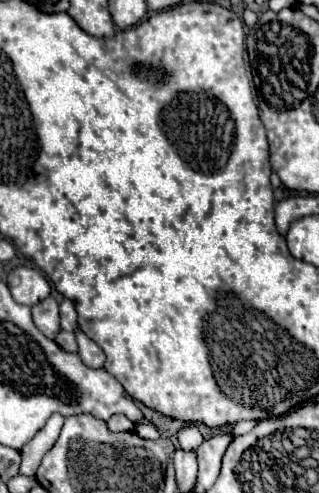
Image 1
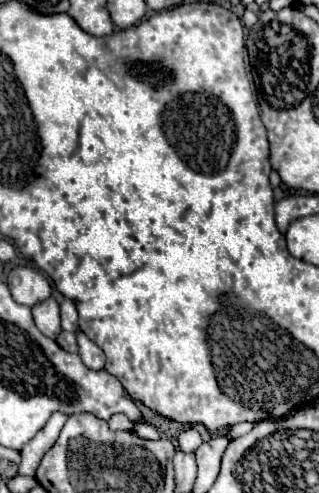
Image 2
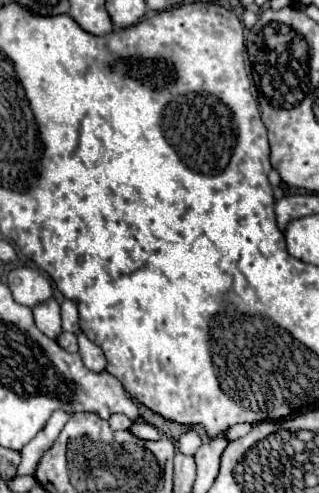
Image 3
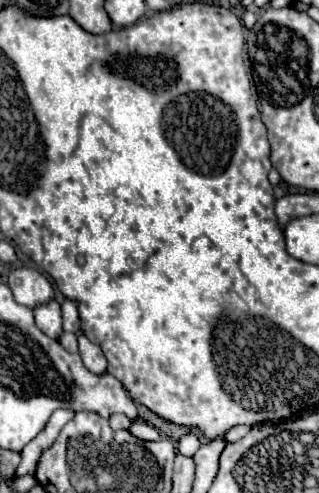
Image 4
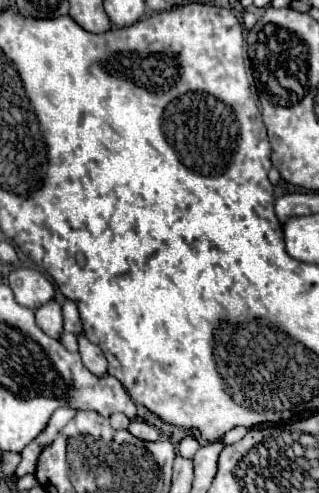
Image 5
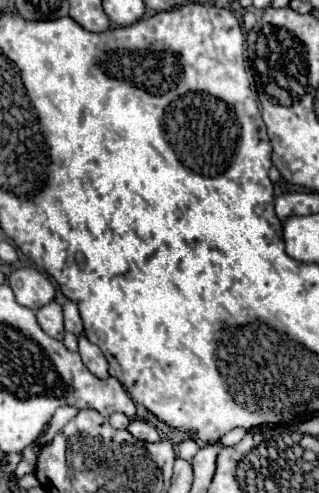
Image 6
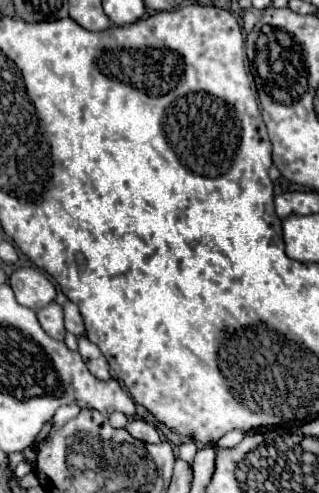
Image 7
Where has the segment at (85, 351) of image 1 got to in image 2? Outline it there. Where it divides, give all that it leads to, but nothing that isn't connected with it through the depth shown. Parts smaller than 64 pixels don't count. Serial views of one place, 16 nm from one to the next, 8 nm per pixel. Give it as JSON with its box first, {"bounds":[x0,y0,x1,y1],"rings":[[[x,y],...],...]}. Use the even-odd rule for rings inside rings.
{"bounds":[76,332,106,370],"rings":[[[76,332],[76,340],[78,340],[78,354],[82,358],[82,362],[92,368],[92,370],[102,370],[104,368],[104,362],[106,362],[106,356],[102,352],[100,346],[96,346],[88,336],[84,336],[84,332]]]}

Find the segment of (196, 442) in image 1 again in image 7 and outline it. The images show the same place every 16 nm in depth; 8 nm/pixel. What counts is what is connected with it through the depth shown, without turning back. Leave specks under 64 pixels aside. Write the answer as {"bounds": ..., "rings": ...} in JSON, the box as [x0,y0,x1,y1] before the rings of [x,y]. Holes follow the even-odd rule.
{"bounds":[178,440,196,462],"rings":[[[186,440],[186,442],[182,442],[180,446],[178,446],[178,456],[182,458],[182,460],[188,460],[188,462],[192,462],[194,460],[194,454],[196,454],[196,444],[192,442],[192,440]]]}

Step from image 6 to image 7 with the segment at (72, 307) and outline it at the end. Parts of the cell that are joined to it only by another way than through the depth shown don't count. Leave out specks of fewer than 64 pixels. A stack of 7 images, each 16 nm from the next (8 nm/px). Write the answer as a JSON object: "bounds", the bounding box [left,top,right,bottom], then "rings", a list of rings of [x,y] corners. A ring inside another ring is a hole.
{"bounds":[64,300,84,336],"rings":[[[70,300],[64,304],[64,324],[66,324],[66,332],[72,332],[74,336],[84,334],[84,322],[78,312],[78,306]]]}

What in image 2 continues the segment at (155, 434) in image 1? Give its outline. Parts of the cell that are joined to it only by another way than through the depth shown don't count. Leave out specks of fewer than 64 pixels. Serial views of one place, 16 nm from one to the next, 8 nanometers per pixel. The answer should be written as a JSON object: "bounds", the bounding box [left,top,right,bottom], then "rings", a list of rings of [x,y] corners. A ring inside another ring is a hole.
{"bounds":[132,422,160,440],"rings":[[[136,422],[134,428],[132,428],[132,432],[138,434],[140,438],[146,438],[146,440],[158,440],[158,438],[160,438],[156,426],[152,426],[152,424],[148,424],[148,422]]]}

